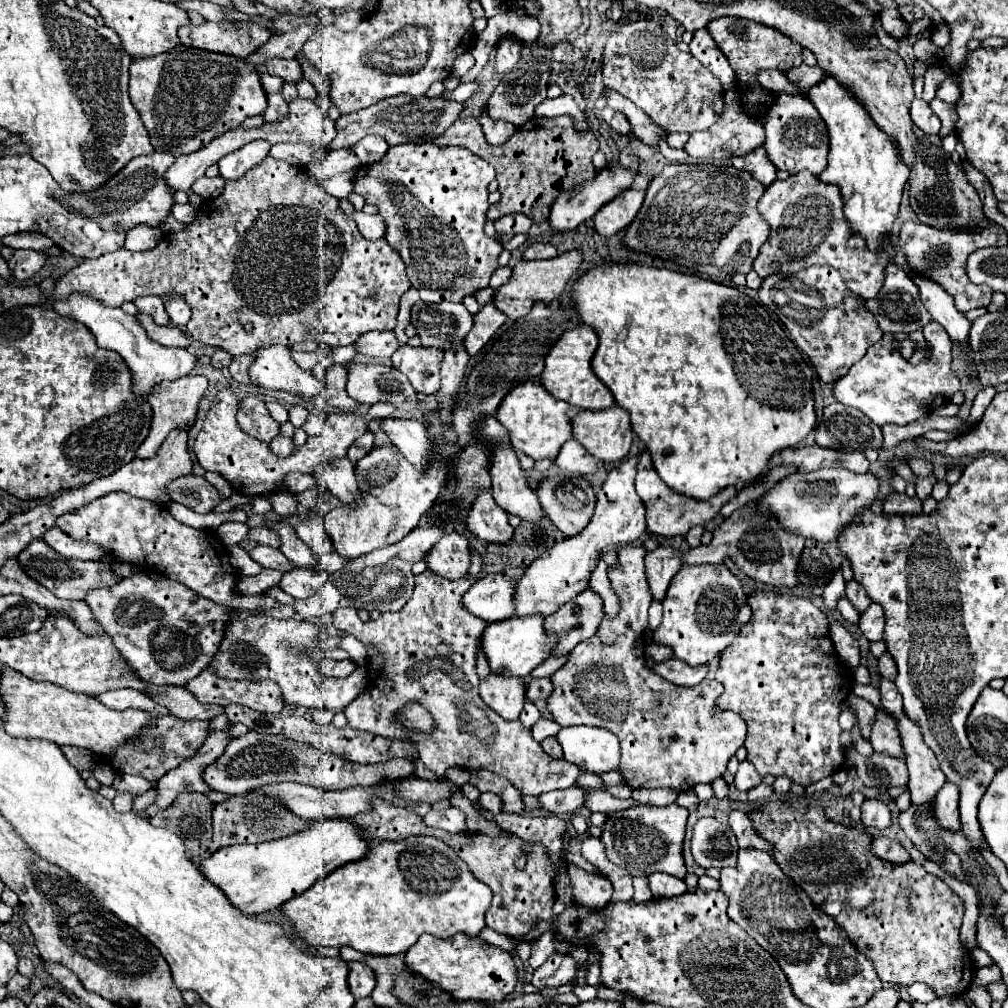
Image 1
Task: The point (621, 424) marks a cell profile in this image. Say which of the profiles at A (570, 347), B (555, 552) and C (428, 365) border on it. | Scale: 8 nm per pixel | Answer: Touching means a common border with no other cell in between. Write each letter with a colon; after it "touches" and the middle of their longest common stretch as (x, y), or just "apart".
A: touches (598, 409)
B: touches (619, 462)
C: apart

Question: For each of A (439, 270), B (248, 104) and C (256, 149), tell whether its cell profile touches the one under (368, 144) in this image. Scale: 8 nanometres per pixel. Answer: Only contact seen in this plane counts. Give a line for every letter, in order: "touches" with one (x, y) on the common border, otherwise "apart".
A: touches (378, 159)
B: apart
C: apart

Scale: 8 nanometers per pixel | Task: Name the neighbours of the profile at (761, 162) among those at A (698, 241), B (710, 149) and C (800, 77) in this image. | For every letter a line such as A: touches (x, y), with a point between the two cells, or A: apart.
A: touches (748, 174)
B: touches (747, 154)
C: apart

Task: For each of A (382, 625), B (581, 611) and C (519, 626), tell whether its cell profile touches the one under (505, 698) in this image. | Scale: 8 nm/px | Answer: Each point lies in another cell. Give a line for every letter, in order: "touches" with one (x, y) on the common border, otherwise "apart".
A: touches (491, 708)
B: apart
C: touches (509, 675)

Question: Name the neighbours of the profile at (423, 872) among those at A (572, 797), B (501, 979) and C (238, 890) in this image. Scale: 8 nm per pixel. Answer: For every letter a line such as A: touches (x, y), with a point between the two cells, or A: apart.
A: apart
B: touches (441, 937)
C: touches (330, 873)

